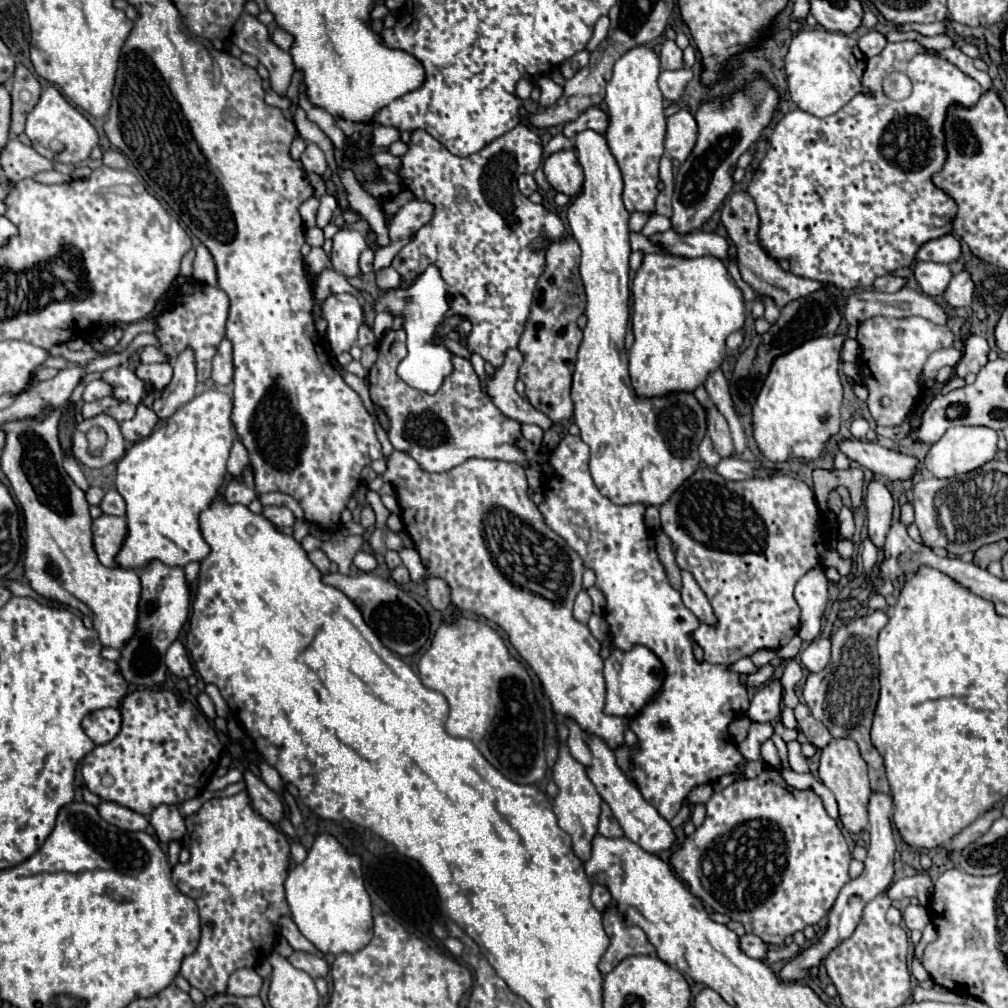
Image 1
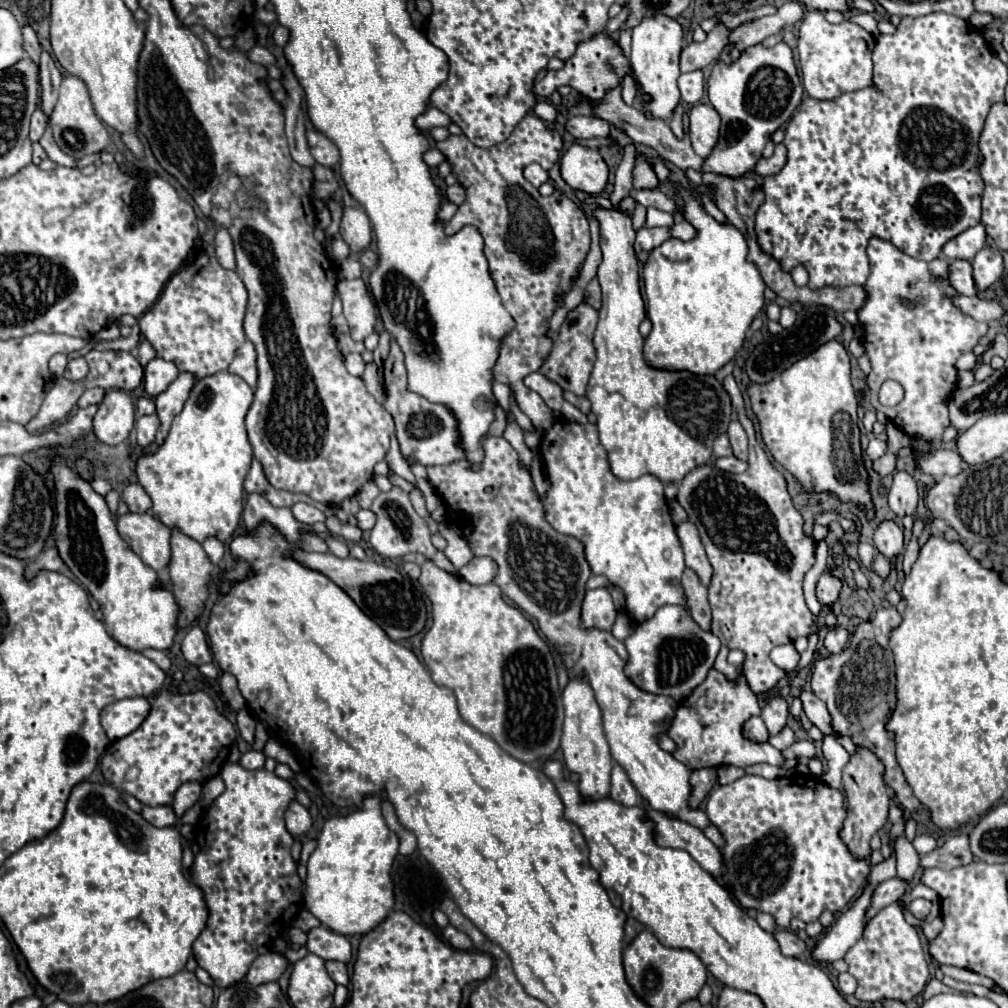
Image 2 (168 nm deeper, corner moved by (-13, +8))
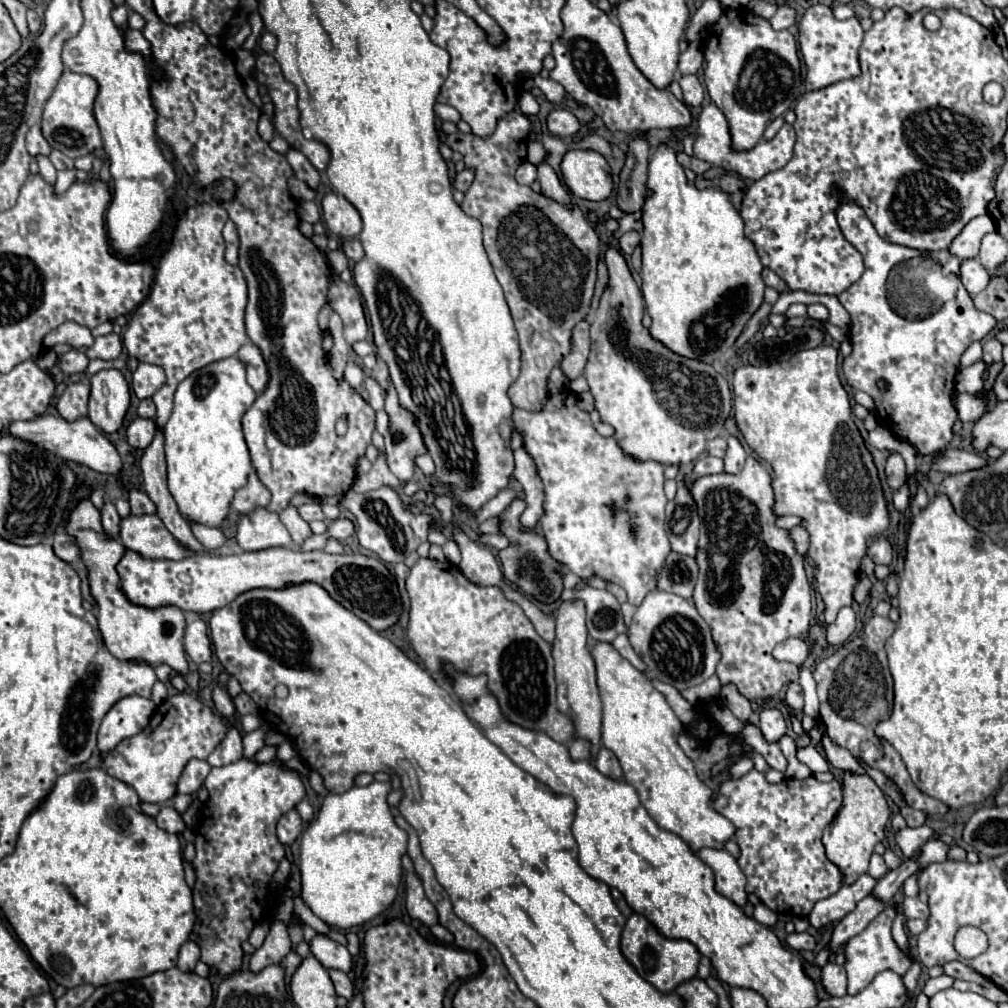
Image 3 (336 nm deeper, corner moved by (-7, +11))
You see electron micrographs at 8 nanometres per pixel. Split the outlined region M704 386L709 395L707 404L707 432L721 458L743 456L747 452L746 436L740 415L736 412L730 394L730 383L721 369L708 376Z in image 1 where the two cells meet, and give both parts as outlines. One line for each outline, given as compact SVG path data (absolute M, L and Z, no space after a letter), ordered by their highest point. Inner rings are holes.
M717 369L711 372L711 375L704 382L704 386L709 395L709 404L715 406L727 420L732 434L735 456L743 456L744 453L739 452L739 450L747 452L746 436L743 433L740 415L736 412L735 405L732 402L730 383L721 369Z
M707 404L707 432L721 458L735 456L734 443L727 420L712 404Z

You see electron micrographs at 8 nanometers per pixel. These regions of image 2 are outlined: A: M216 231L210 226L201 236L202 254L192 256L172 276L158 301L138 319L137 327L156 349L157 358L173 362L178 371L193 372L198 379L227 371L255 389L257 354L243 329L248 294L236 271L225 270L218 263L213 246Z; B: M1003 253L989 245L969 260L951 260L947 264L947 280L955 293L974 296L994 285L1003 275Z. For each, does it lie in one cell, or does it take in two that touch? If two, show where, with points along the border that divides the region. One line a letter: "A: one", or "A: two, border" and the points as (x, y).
A: two, border (246, 340), (235, 350), (234, 357), (227, 370)
B: two, border (971, 261), (972, 283), (977, 290)

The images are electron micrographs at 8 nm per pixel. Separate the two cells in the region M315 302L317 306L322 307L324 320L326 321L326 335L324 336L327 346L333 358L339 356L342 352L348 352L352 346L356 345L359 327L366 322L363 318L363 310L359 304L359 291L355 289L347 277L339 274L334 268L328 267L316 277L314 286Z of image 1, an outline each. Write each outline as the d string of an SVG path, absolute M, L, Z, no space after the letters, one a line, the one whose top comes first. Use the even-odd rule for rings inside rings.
M328 267L316 277L316 285L314 286L315 302L317 306L323 307L324 301L332 294L352 293L359 296L359 291L355 289L347 277L339 274L334 268Z
M340 293L324 301L322 317L327 325L324 338L333 358L356 345L359 327L366 322L357 299L359 296L352 293Z

